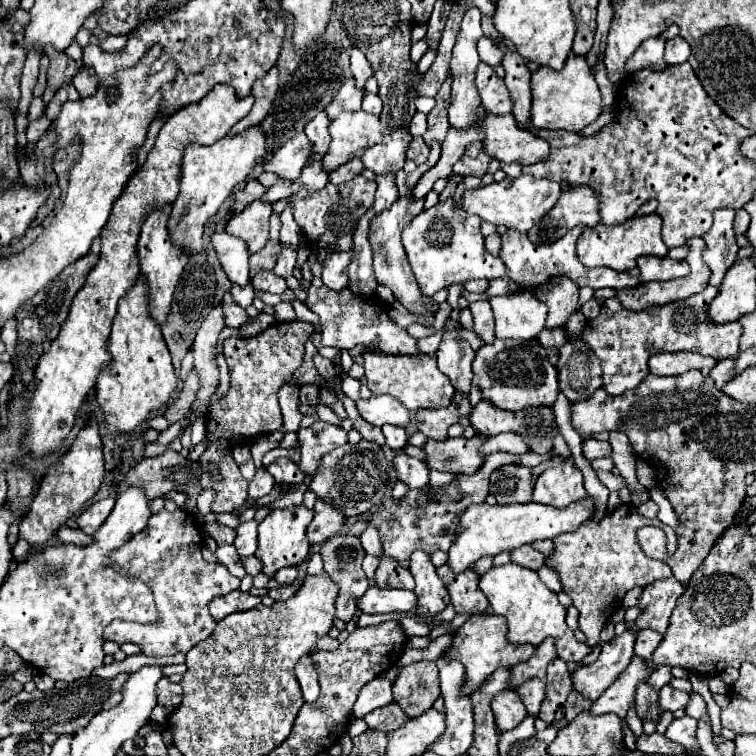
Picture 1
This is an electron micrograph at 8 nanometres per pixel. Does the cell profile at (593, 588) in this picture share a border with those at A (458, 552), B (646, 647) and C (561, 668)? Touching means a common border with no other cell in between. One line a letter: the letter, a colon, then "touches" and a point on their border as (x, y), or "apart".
A: touches (573, 530)
B: apart
C: apart

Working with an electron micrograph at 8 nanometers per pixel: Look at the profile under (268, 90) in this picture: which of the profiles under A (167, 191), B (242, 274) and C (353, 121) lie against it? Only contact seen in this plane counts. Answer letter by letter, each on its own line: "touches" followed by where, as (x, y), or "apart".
A: touches (245, 114)
B: apart
C: apart

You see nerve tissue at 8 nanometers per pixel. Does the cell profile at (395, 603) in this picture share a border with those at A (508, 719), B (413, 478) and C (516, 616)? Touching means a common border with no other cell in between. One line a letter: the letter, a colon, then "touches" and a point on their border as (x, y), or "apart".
A: apart
B: apart
C: apart

